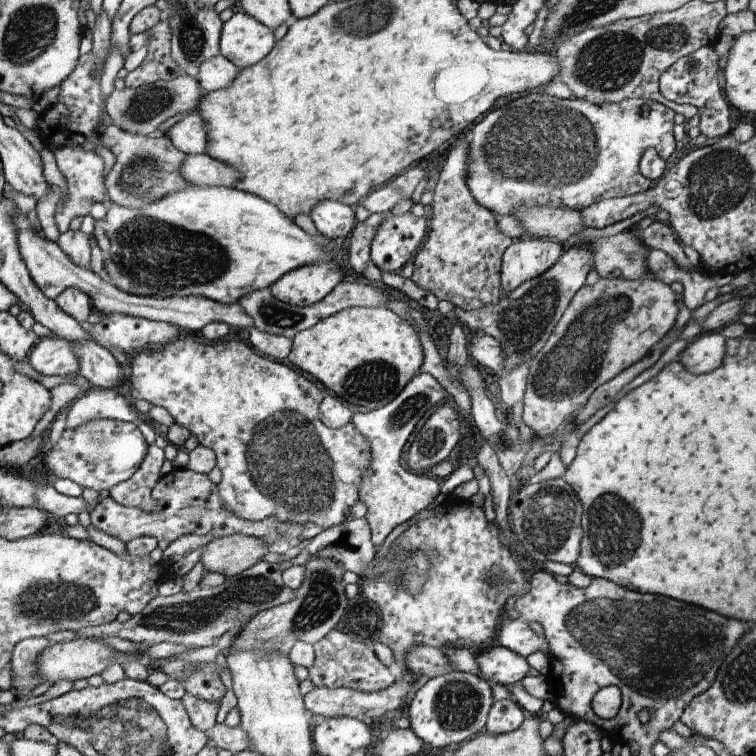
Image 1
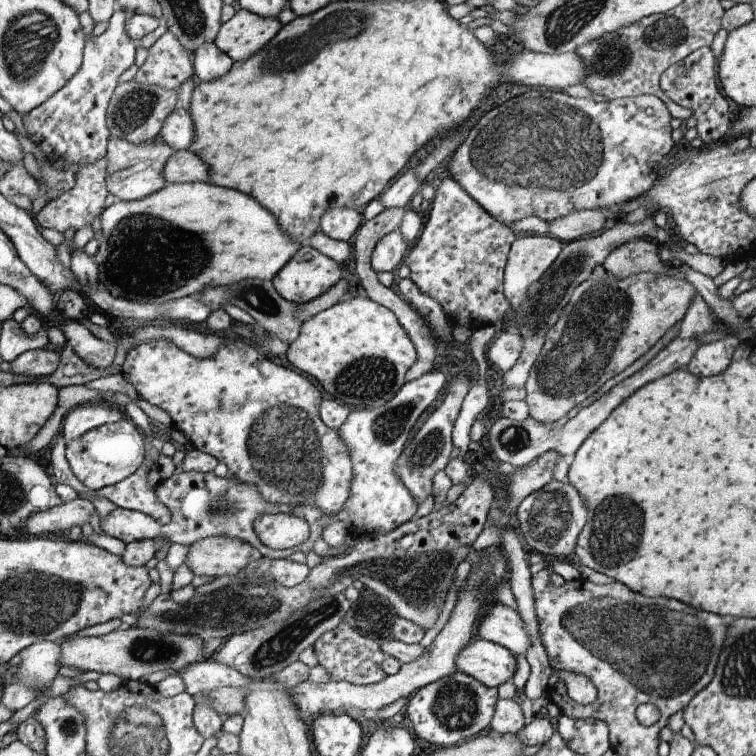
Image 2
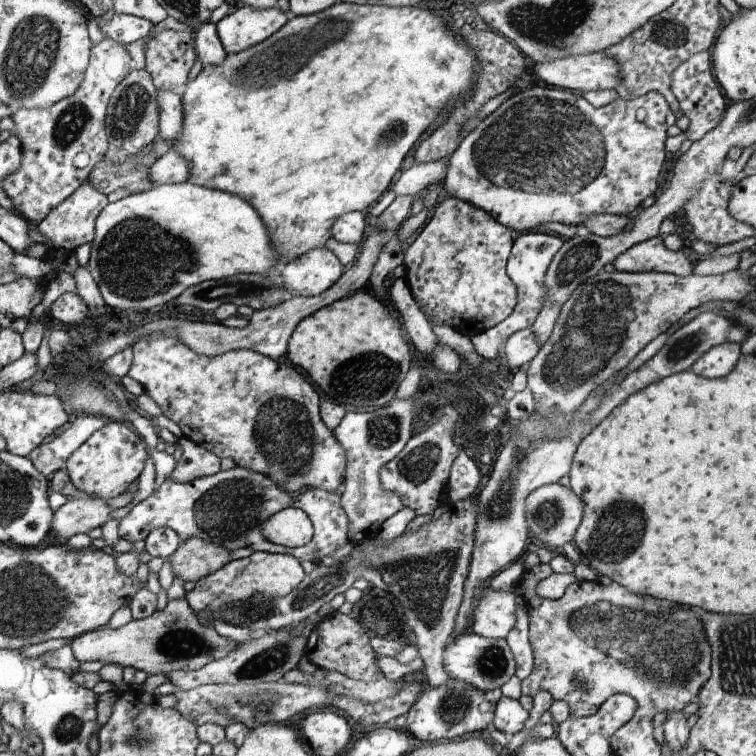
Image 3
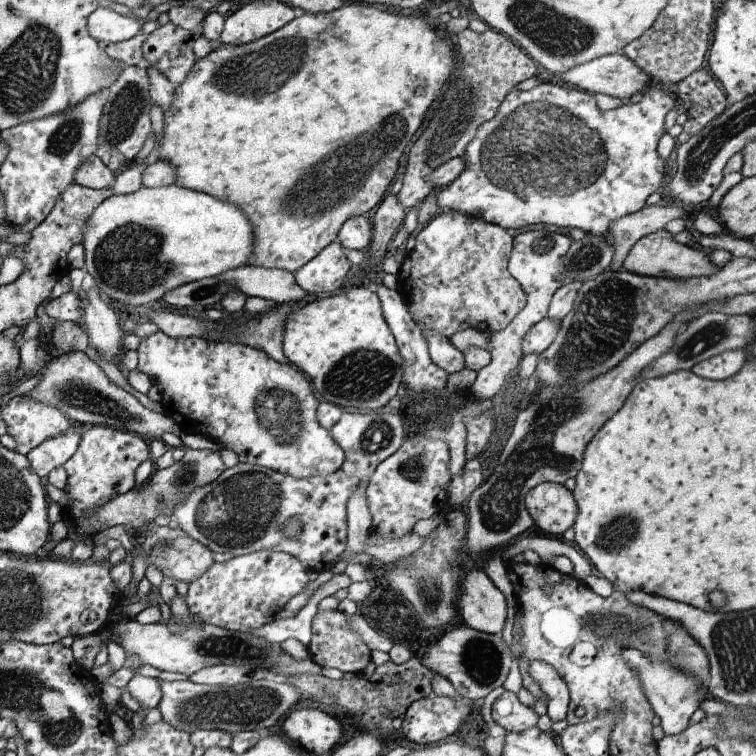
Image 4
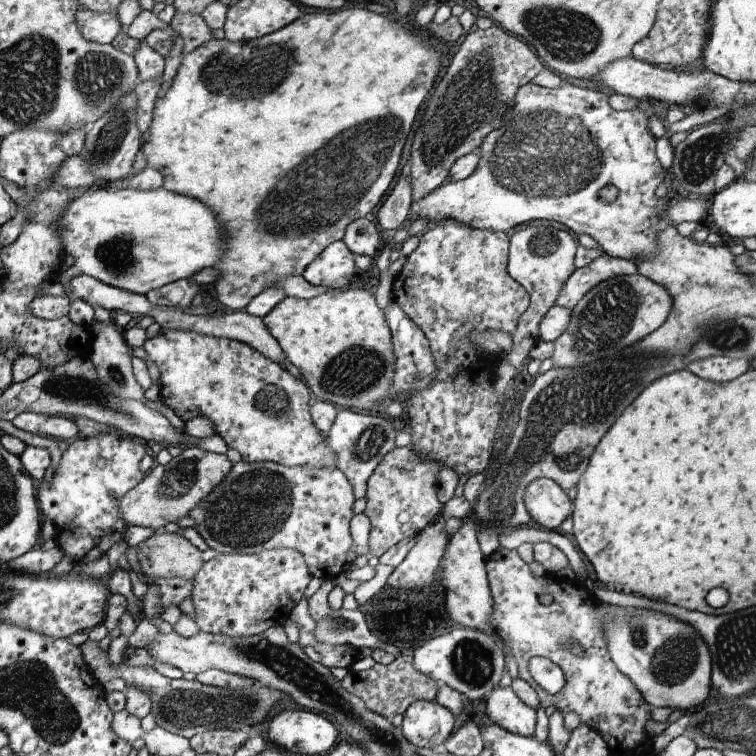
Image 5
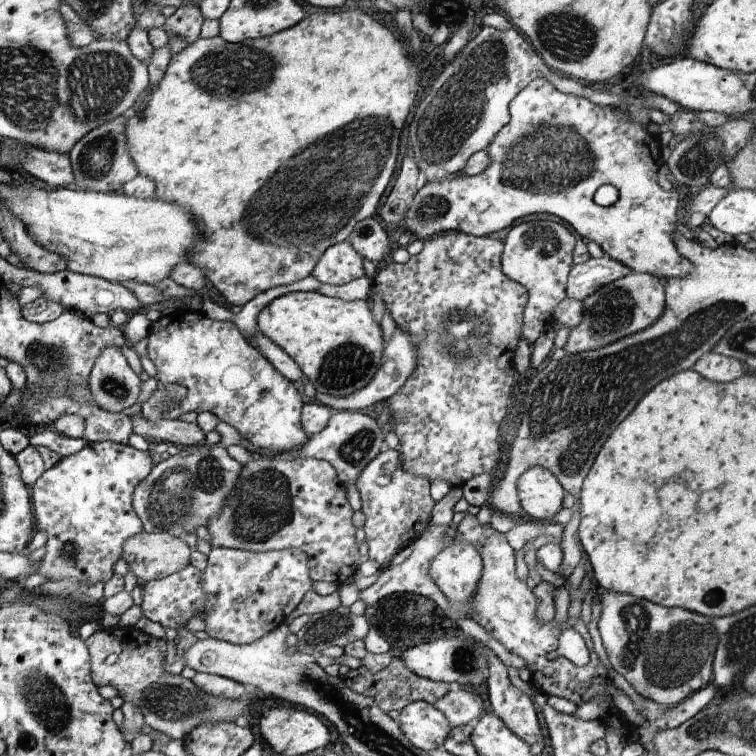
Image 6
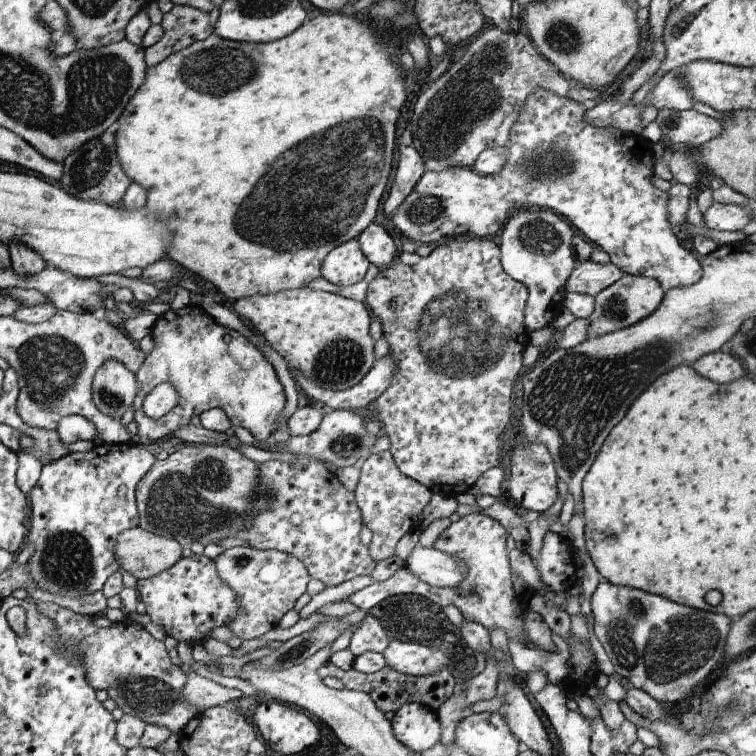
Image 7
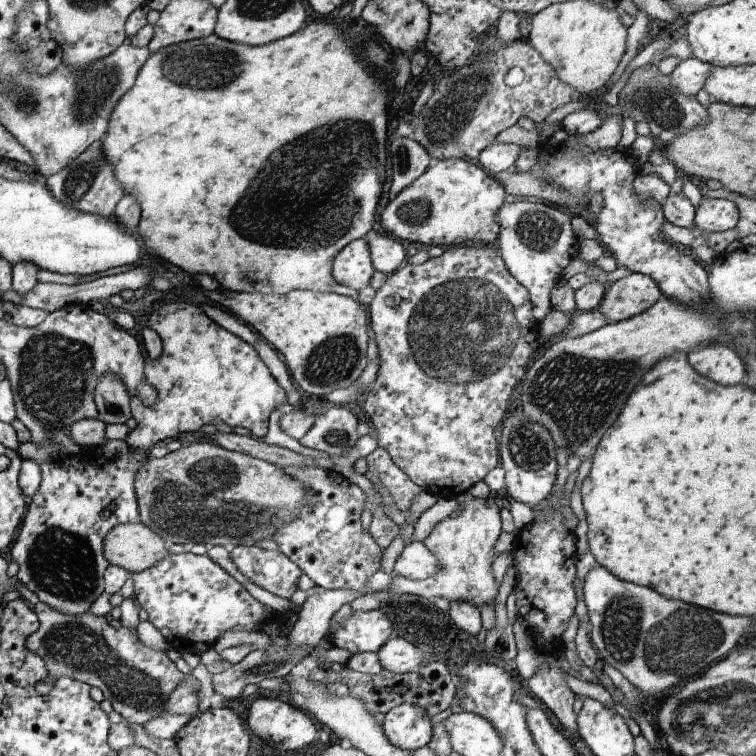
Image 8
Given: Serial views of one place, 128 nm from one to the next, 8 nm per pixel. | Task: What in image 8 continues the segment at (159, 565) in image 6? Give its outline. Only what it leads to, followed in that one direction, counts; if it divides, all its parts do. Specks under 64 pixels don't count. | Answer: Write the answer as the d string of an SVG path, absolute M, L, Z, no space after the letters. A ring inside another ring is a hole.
M138 520L112 528L103 551L111 565L121 566L133 574L154 566L170 554L164 542L159 533Z

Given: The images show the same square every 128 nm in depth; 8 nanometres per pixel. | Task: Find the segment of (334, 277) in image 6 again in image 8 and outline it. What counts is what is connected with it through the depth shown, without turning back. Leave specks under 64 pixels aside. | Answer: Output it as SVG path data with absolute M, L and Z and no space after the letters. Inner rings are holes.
M365 238L347 244L333 261L333 276L338 284L362 290L370 285L374 274L373 260L370 260L370 244Z

